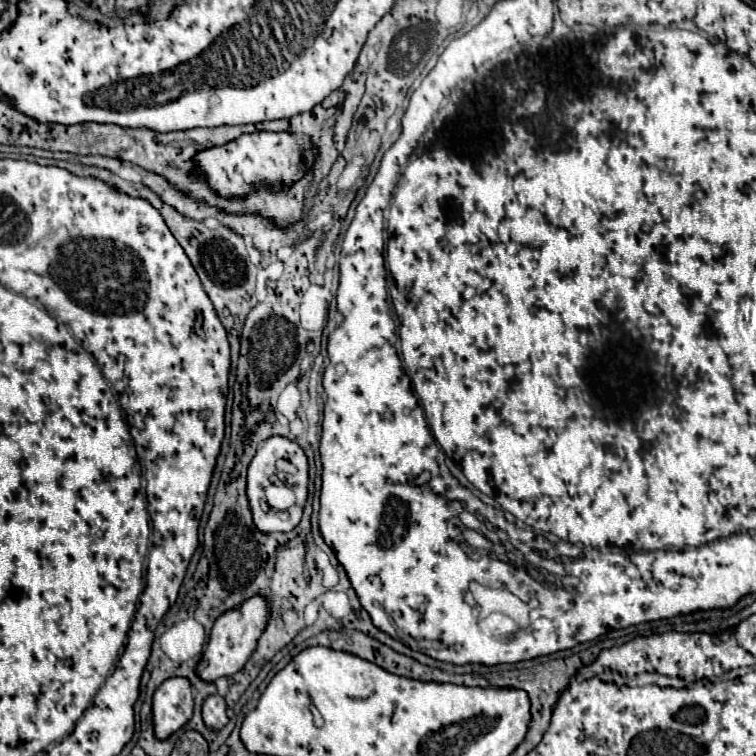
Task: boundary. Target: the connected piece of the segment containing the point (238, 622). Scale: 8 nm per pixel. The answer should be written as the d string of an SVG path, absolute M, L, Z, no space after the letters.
M253 595L251 599L243 601L237 609L229 609L225 611L213 625L207 647L203 651L203 657L197 665L197 673L201 673L201 679L205 681L215 681L223 675L233 675L239 669L243 669L243 665L247 663L247 659L251 657L251 653L257 647L259 637L263 635L267 623L269 623L271 611L269 611L269 601L263 595Z

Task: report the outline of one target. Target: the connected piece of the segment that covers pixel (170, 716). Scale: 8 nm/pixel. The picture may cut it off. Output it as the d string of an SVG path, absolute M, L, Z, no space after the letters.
M187 677L165 679L153 695L155 735L165 739L193 717L193 693Z

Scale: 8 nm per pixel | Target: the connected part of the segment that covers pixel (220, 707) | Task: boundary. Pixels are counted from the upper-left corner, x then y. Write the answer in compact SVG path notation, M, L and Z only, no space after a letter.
M209 695L203 703L203 721L209 727L221 729L227 725L227 703L221 695Z

